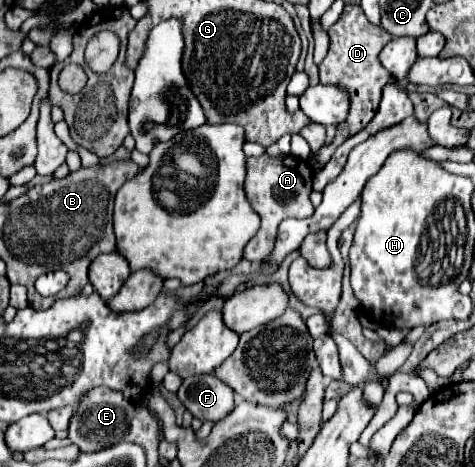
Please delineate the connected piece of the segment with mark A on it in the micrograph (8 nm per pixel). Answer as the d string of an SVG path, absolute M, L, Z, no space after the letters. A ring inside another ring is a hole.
M260 155L260 157L248 157L246 159L246 183L244 191L246 197L252 205L252 209L260 215L262 225L256 237L252 237L246 247L244 247L244 259L248 261L262 261L274 247L276 239L276 229L280 221L286 217L310 217L314 213L314 207L310 203L310 193L312 193L312 175L314 171L310 165L302 159L296 159L292 155L274 159L270 155Z

